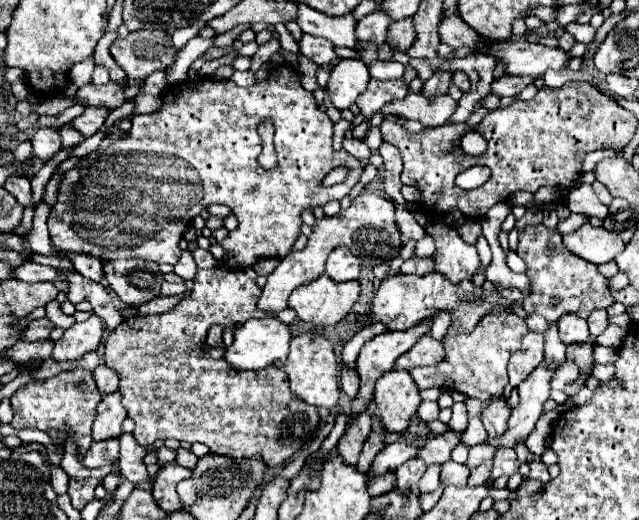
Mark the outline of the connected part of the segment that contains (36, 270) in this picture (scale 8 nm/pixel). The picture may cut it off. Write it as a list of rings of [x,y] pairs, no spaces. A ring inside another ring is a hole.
[[[26,261],[24,265],[16,267],[16,279],[26,281],[26,283],[38,283],[38,281],[48,281],[54,283],[54,287],[62,293],[68,293],[68,281],[60,277],[60,273],[52,267],[46,265],[38,265],[32,261]]]

